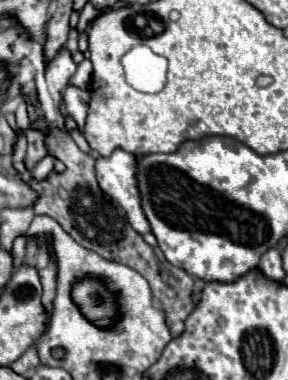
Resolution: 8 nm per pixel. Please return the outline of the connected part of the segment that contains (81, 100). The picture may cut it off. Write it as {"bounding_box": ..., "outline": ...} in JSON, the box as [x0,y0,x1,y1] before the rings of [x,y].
{"bounding_box":[63,85,89,131],"outline":[[[69,85],[63,91],[63,103],[67,113],[75,119],[77,129],[83,131],[85,127],[85,119],[87,119],[87,111],[89,111],[89,91],[83,91],[75,85]]]}

